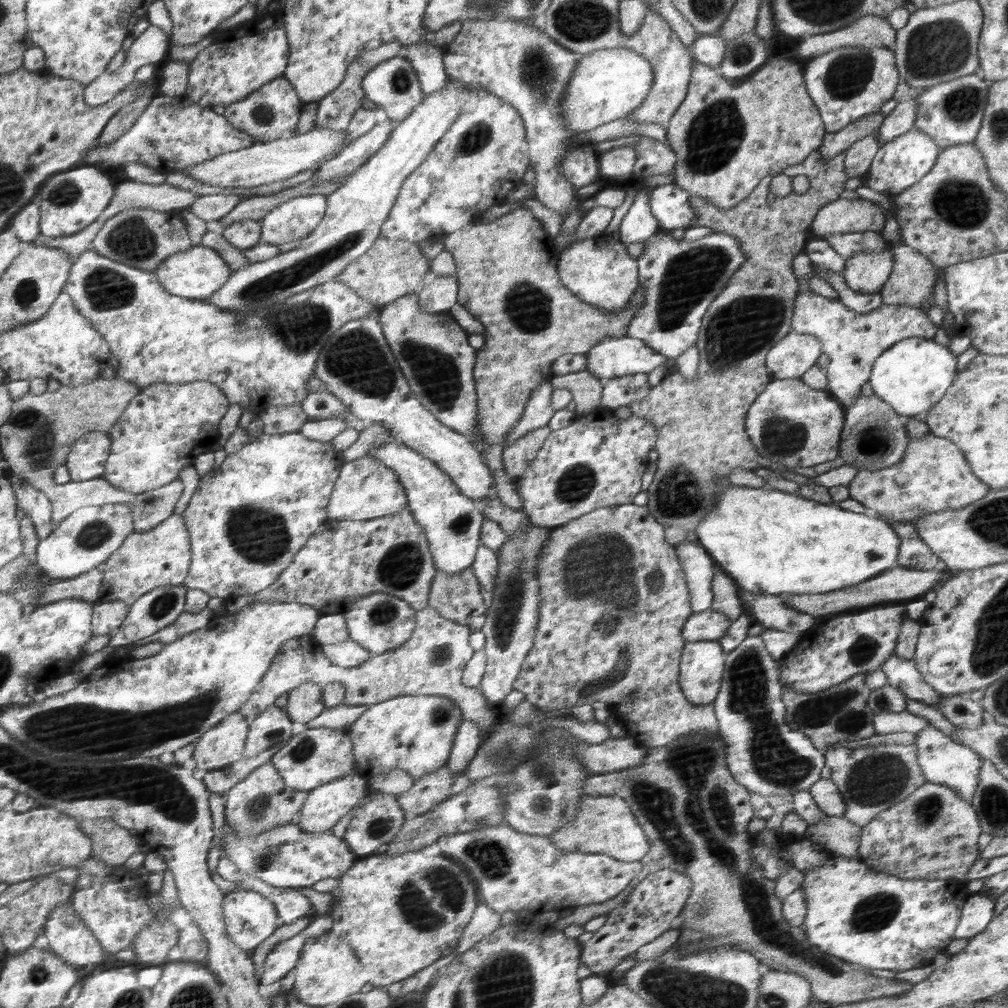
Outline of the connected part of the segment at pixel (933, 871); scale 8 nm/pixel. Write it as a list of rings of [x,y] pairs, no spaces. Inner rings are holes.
[[[926,782],[912,796],[897,805],[890,806],[862,827],[859,857],[870,869],[886,870],[898,878],[966,879],[968,870],[978,859],[978,837],[982,834],[974,807],[950,786]]]

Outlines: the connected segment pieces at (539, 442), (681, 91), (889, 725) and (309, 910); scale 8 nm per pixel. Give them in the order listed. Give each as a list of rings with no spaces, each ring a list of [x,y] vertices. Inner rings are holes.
[[[544,426],[519,439],[516,443],[511,443],[508,446],[504,445],[503,464],[512,484],[516,484],[522,477],[522,473],[525,473],[528,466],[537,457],[541,446],[545,444],[551,433],[550,428]]]
[[[649,12],[640,28],[624,41],[622,47],[644,55],[654,69],[655,84],[651,94],[646,96],[646,101],[634,112],[626,114],[626,119],[634,119],[638,123],[666,123],[673,114],[681,108],[682,102],[689,93],[693,75],[695,58],[690,47],[682,42],[682,38],[658,14]]]
[[[884,712],[874,716],[873,725],[875,734],[894,734],[894,732],[912,732],[917,734],[920,730],[930,727],[926,717],[904,712]]]
[[[293,888],[274,896],[272,902],[276,907],[277,915],[282,917],[282,924],[285,925],[302,917],[314,916],[316,913],[309,898]]]

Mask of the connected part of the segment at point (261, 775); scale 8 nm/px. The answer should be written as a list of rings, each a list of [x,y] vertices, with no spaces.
[[[266,761],[252,770],[242,782],[237,782],[229,792],[226,811],[226,822],[234,827],[238,835],[258,835],[266,829],[292,822],[294,814],[304,808],[308,791],[299,791],[290,788],[278,774],[276,767]]]

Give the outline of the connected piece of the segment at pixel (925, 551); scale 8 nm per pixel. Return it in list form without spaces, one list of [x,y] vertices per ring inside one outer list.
[[[920,537],[901,538],[901,552],[898,553],[897,567],[930,571],[941,566],[940,558],[935,556]]]

